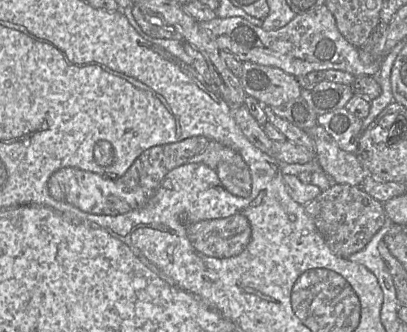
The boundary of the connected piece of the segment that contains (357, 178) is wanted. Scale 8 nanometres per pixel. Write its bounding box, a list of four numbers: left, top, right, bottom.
[305,124,367,186]

